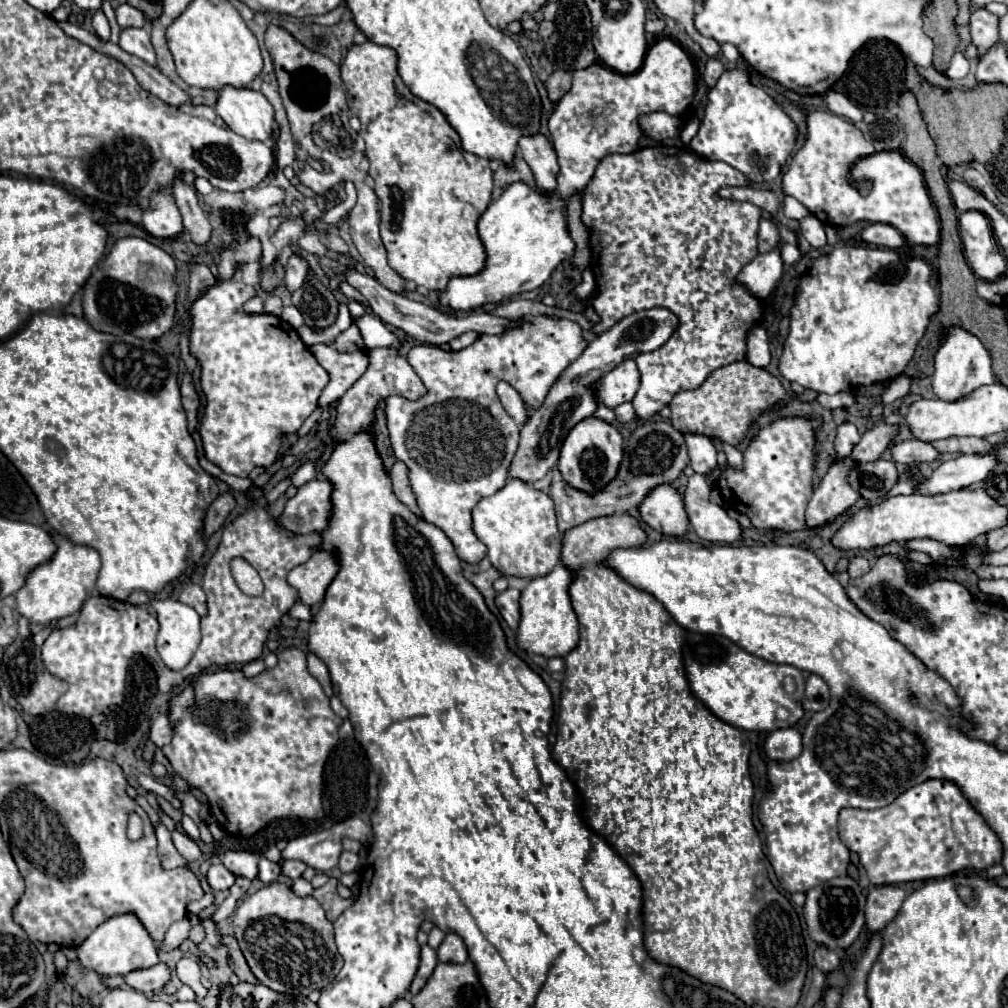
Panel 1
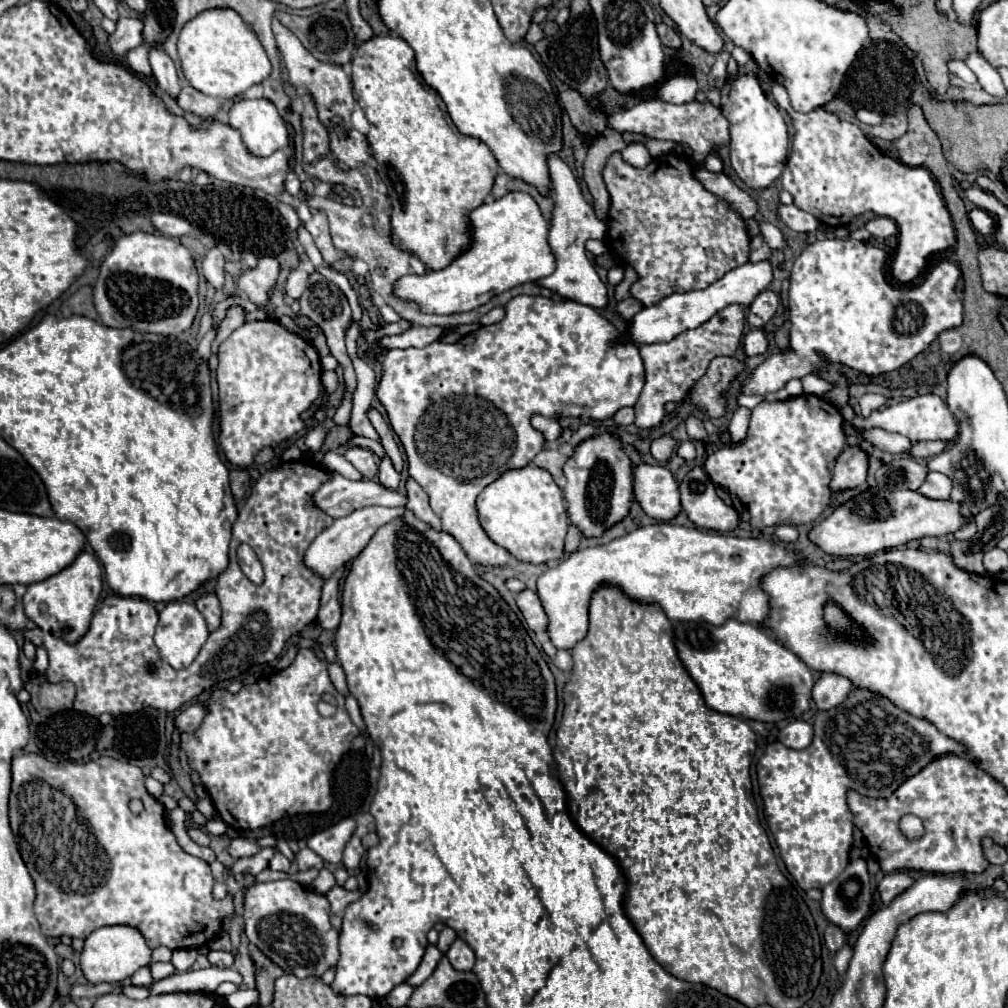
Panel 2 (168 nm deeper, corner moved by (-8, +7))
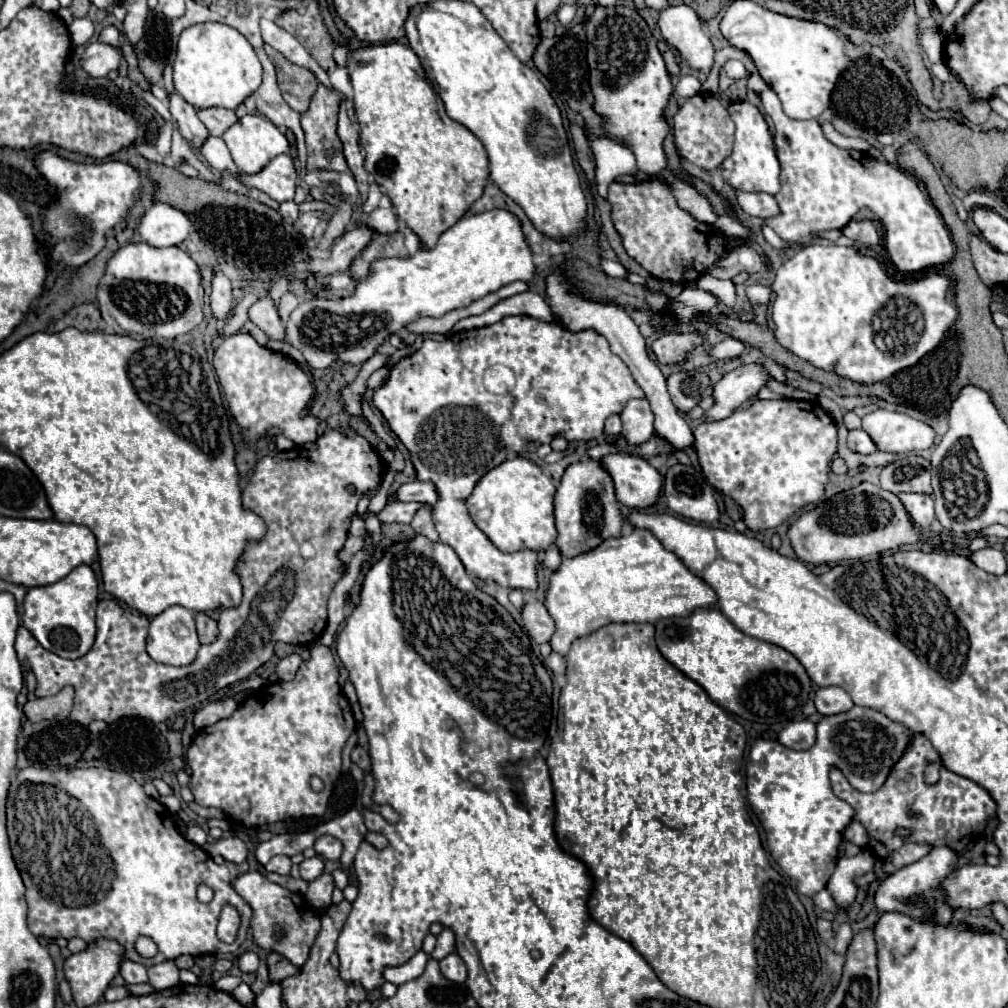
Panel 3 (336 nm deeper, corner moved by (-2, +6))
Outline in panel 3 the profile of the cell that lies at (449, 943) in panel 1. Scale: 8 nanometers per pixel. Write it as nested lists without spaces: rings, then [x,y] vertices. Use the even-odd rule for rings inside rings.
[[[454,952],[454,954],[448,954],[448,958],[440,960],[440,970],[446,978],[450,980],[458,980],[458,982],[464,982],[466,980],[466,966],[462,962],[462,958]]]

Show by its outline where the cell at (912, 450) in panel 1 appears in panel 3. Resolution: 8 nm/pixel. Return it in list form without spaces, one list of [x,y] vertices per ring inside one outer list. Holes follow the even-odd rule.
[[[852,430],[848,434],[848,448],[858,454],[876,452],[876,446],[872,446],[872,438],[868,438],[868,434],[864,434],[864,430]]]

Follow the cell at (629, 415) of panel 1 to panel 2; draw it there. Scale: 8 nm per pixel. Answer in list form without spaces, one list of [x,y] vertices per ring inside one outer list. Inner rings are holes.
[[[622,407],[616,415],[614,415],[614,421],[618,425],[632,425],[634,423],[634,407]]]

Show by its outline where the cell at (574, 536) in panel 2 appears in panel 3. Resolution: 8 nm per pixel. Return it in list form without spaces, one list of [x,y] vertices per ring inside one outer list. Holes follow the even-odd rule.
[[[550,548],[550,550],[546,550],[546,558],[544,558],[544,568],[548,568],[548,570],[552,570],[552,572],[556,572],[558,570],[558,566],[560,566],[560,560],[562,560],[562,556],[560,556],[560,552],[556,550],[556,548]]]

